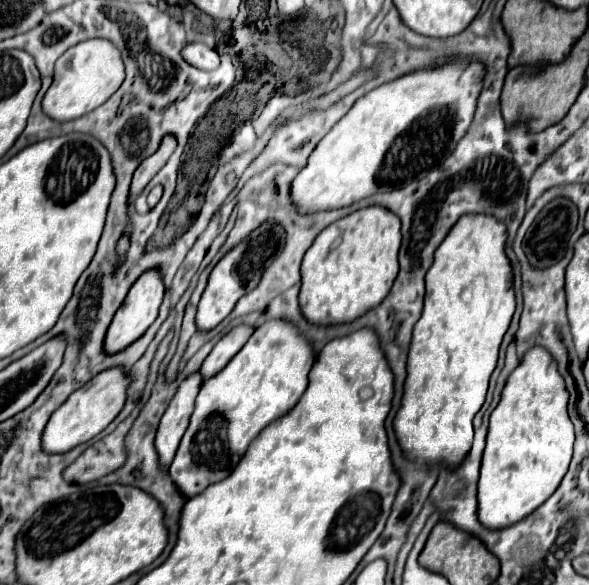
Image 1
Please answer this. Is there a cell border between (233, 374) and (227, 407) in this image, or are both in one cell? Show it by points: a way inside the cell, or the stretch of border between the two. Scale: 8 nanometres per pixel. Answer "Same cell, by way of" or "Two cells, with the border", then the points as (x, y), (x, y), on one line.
Same cell, by way of (235, 391)

